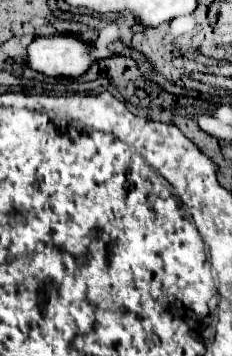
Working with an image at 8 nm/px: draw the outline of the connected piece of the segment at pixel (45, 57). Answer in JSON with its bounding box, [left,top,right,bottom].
[28,33,94,77]

